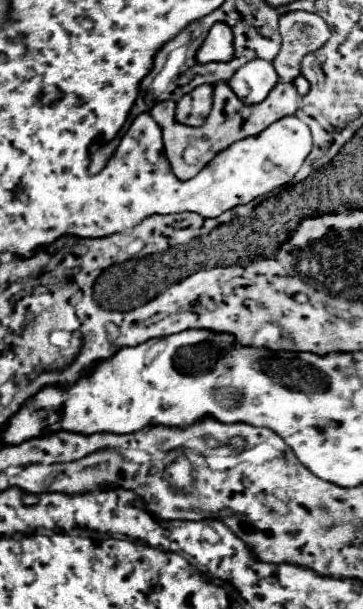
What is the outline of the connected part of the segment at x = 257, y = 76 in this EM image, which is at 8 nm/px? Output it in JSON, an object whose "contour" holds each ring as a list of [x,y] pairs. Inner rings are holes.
{"contour":[[[252,59],[228,79],[228,85],[240,101],[262,101],[276,81],[278,75],[270,61]]]}

